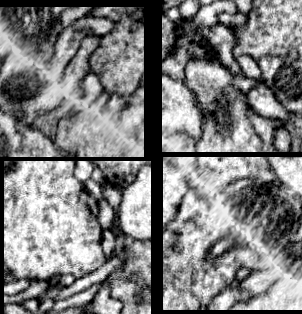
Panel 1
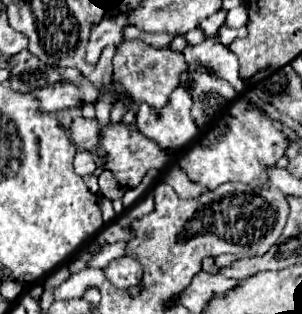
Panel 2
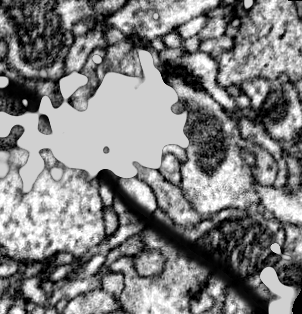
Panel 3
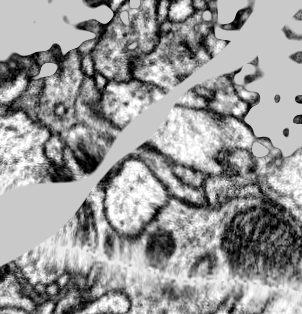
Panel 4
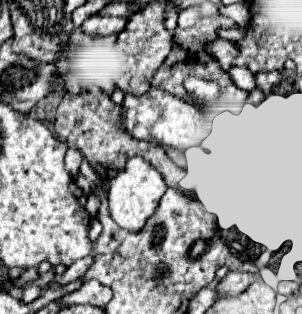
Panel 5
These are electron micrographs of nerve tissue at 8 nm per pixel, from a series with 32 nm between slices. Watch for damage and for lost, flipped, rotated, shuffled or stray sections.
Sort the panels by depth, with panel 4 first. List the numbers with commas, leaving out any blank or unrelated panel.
4, 5, 1, 3, 2

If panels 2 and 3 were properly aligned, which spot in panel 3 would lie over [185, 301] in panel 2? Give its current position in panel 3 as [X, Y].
[211, 289]

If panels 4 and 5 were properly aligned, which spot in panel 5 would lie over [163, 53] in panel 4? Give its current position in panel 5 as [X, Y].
[173, 58]

